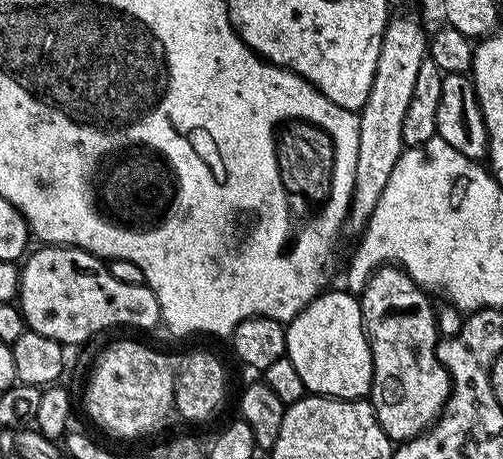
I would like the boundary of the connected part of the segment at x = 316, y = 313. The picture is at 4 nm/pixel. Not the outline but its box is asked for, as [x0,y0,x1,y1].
[286,291,373,400]

